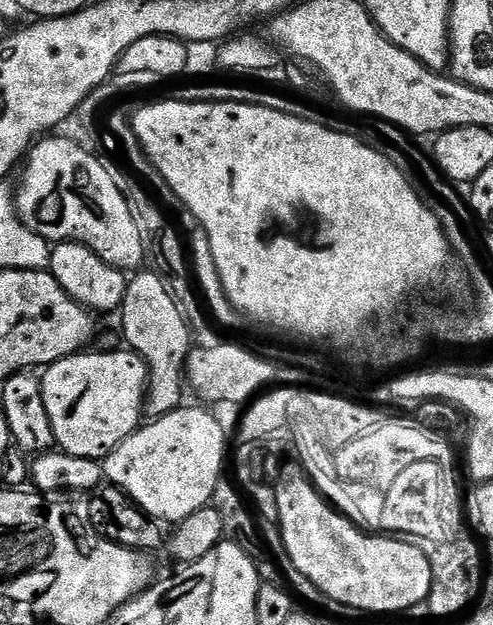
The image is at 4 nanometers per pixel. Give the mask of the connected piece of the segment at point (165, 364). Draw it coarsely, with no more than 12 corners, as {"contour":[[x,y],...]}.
{"contour":[[158,272],[127,281],[125,345],[146,361],[144,414],[183,405],[192,331]]}

